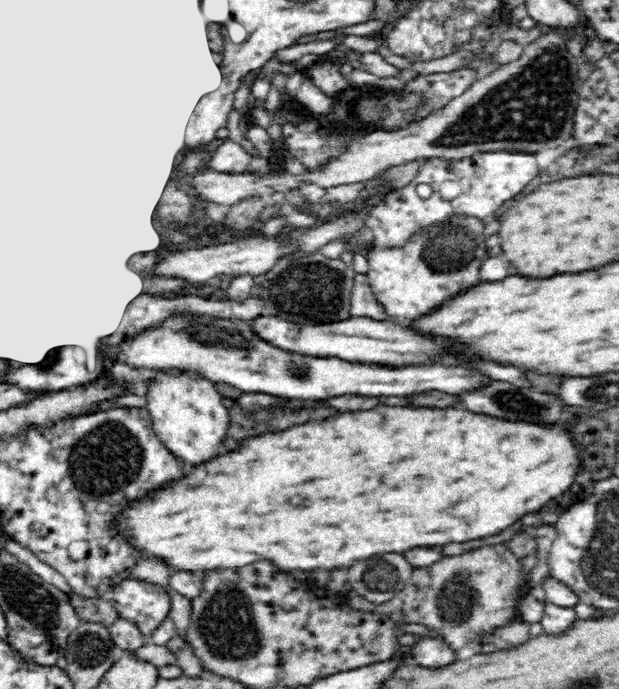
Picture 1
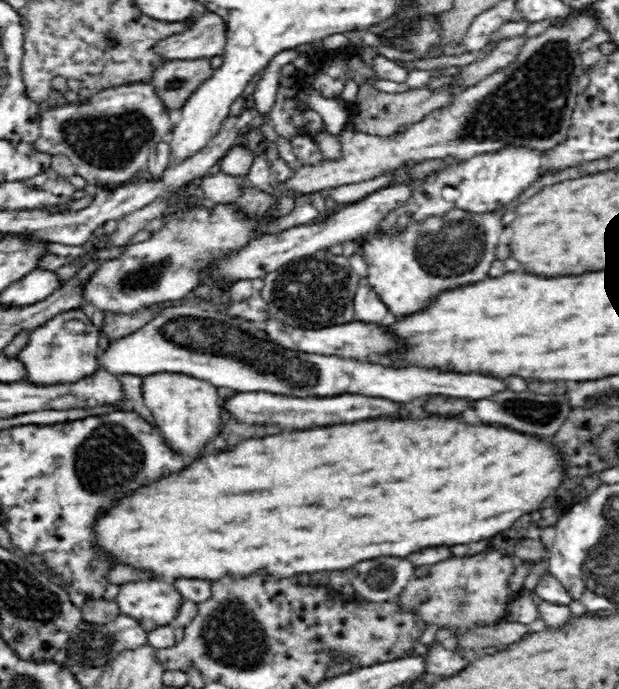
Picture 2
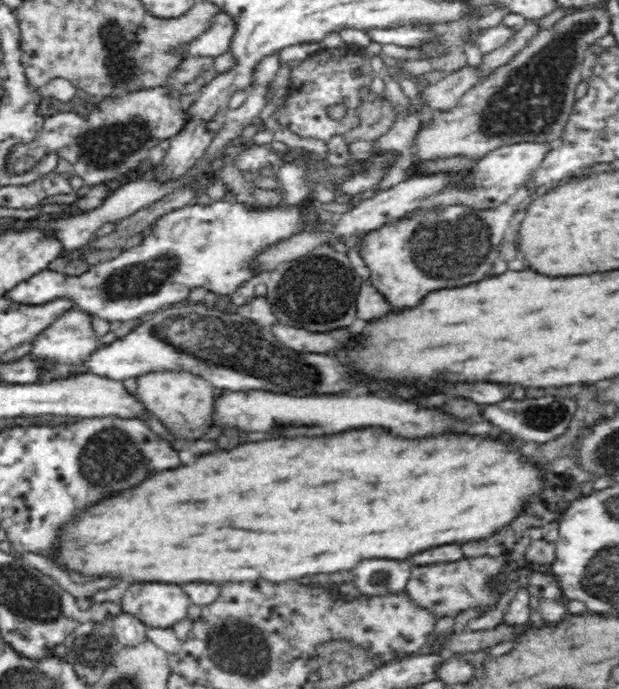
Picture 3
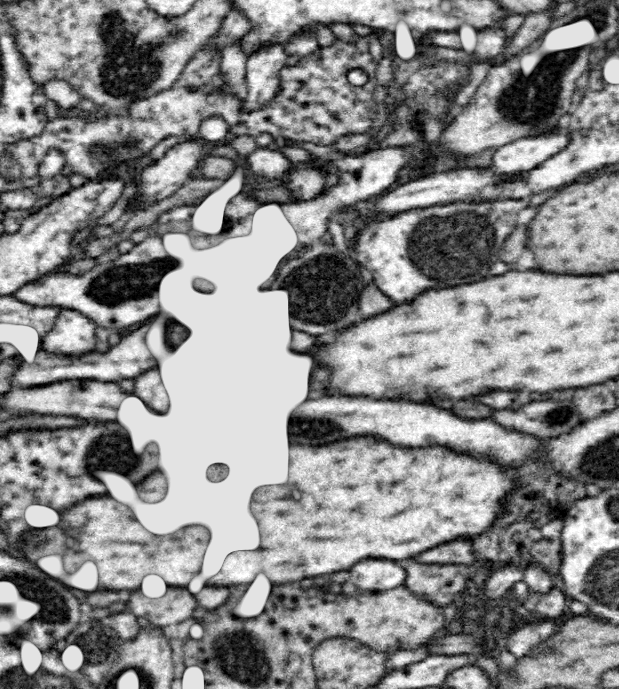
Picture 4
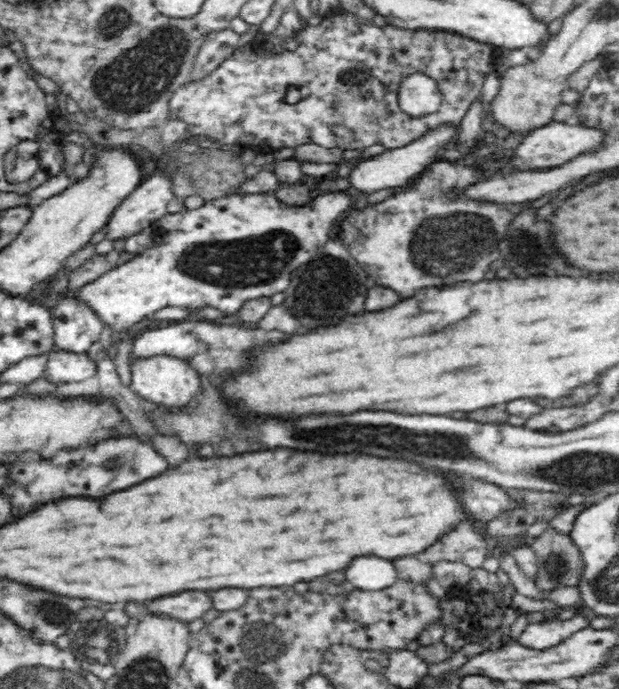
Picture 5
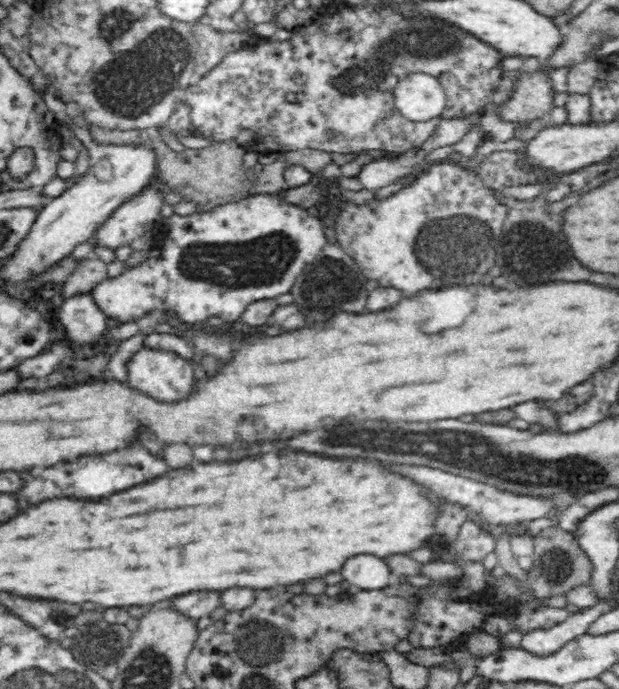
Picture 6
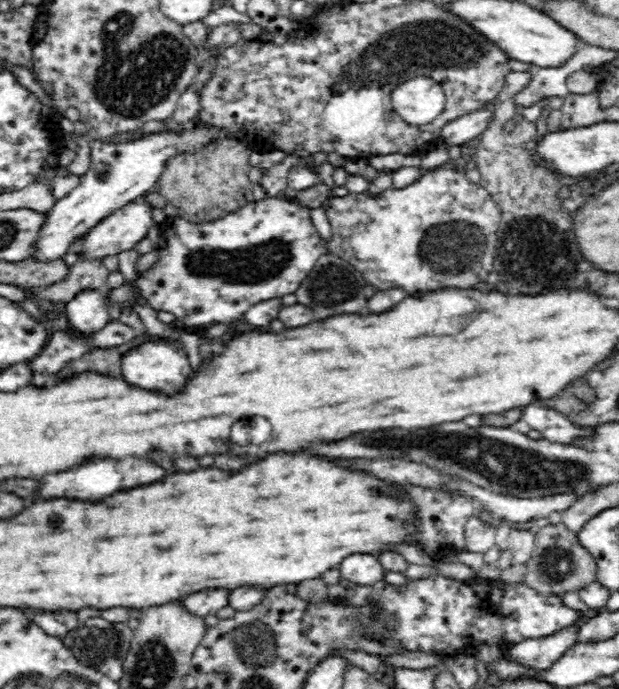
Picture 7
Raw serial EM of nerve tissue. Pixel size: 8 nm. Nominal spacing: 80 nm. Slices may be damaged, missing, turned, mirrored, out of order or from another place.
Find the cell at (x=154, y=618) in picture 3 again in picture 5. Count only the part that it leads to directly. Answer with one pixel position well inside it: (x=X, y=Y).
(x=190, y=606)

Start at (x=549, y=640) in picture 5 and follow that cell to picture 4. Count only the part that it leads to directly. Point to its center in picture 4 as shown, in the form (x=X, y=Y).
(x=519, y=643)

